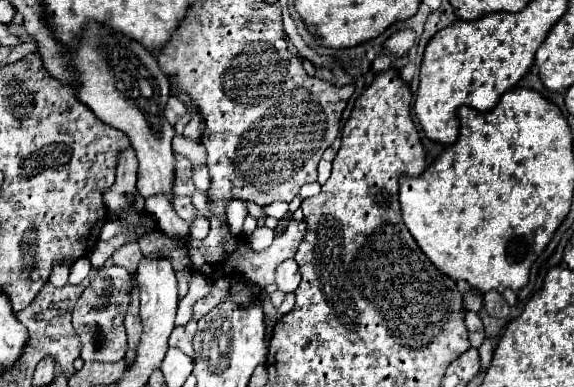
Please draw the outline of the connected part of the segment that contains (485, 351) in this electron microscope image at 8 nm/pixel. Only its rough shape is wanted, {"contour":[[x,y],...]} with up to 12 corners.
{"contour":[[485,337],[483,345],[479,347],[481,371],[485,371],[491,363],[493,343]]}

